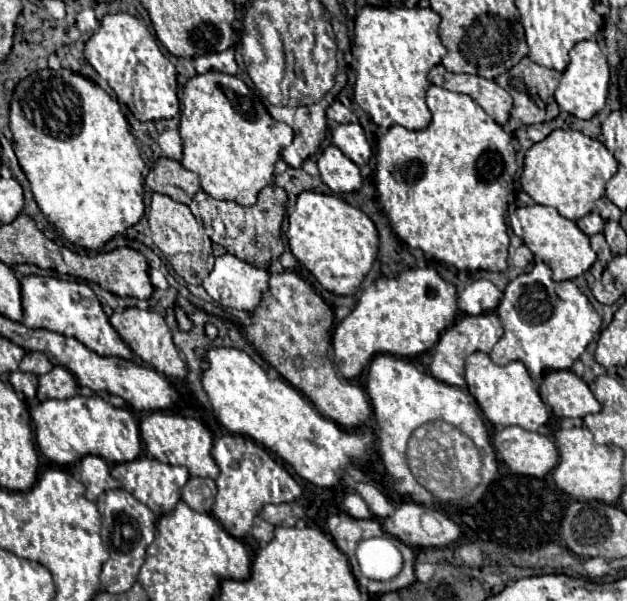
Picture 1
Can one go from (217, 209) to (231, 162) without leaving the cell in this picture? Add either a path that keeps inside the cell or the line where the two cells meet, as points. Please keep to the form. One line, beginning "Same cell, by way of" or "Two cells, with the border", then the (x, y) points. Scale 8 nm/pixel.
Two cells, with the border (201, 189), (218, 200), (229, 200), (237, 202), (242, 206), (253, 206), (257, 202), (258, 192), (262, 188), (274, 184)

